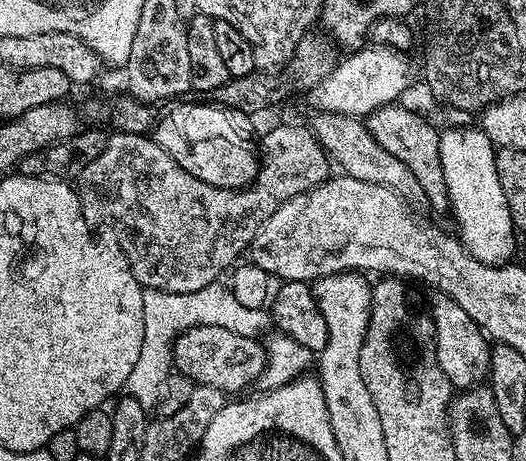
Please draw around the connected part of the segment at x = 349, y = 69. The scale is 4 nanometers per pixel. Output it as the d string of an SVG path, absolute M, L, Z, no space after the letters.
M366 45L353 50L350 54L341 58L332 73L308 93L308 99L310 99L310 103L314 107L313 110L362 119L382 105L397 102L401 98L399 96L411 85L414 79L412 65L406 57L408 56L405 52L388 46Z

